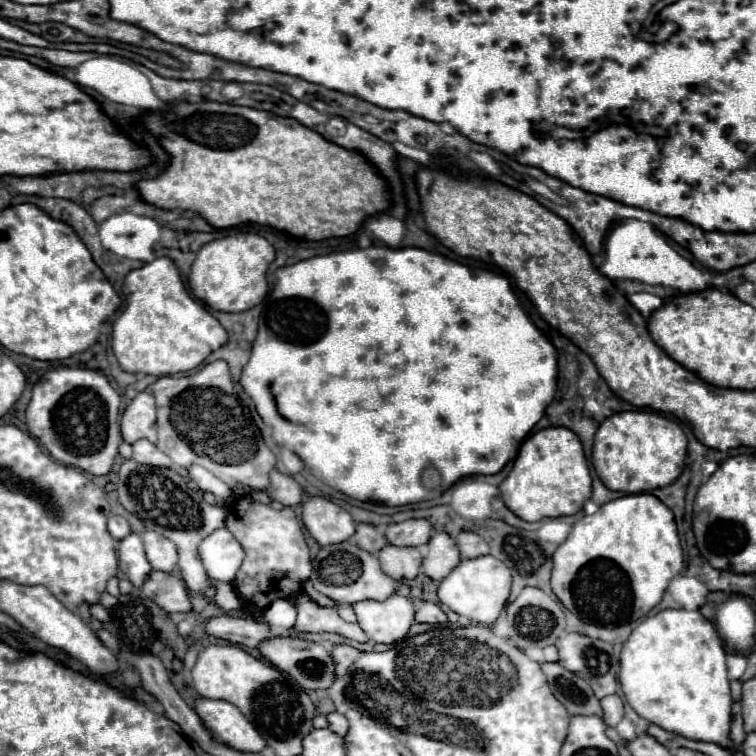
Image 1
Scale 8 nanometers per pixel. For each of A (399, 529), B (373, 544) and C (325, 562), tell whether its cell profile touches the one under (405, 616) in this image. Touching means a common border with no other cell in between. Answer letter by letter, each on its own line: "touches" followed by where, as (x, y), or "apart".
A: apart
B: apart
C: touches (374, 600)

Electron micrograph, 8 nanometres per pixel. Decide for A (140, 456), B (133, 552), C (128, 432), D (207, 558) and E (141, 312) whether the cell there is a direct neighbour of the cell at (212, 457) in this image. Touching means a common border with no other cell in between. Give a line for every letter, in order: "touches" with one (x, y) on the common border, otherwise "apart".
A: touches (165, 454)
B: apart
C: touches (156, 412)
D: apart
E: touches (177, 374)

